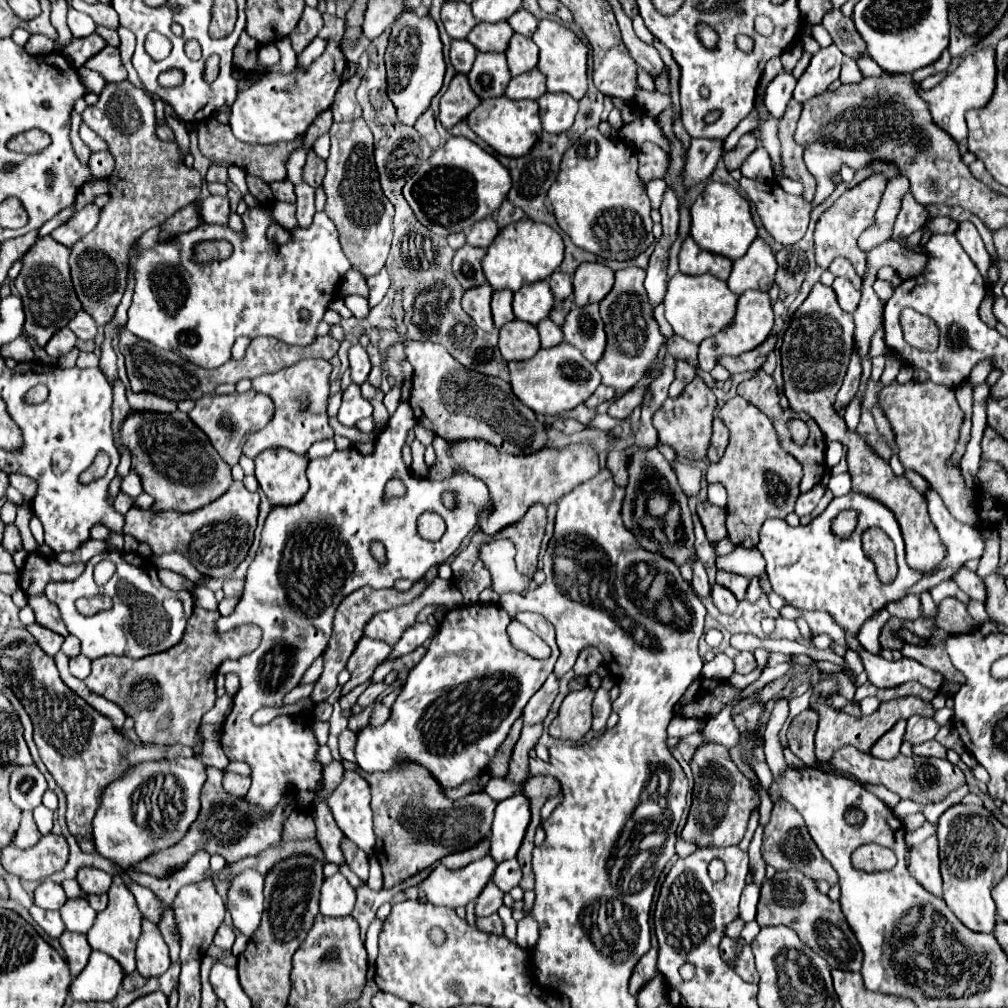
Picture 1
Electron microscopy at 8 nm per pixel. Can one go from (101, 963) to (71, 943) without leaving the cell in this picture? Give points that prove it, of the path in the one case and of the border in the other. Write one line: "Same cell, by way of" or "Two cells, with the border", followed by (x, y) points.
Two cells, with the border (72, 979), (75, 979), (85, 969), (85, 966), (88, 965), (88, 961), (92, 951)

